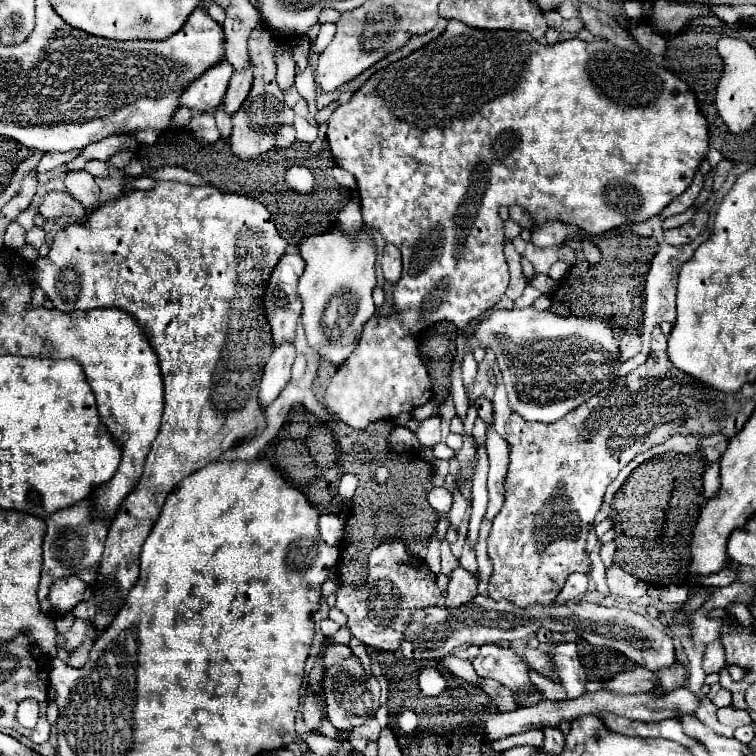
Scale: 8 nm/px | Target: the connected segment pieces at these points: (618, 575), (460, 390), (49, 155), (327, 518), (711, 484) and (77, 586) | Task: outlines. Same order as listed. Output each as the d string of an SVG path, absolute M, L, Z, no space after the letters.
M612 564L608 568L608 586L610 586L610 592L614 596L624 596L630 600L642 598L646 594L646 588L648 588L648 584L644 584L642 580L624 572L618 564Z
M454 354L452 358L452 398L454 398L454 406L456 406L456 412L458 416L464 420L464 414L466 414L466 392L464 392L464 386L462 386L462 362L460 362L460 356Z
M70 150L70 152L46 152L46 154L42 156L42 160L38 162L36 172L42 174L42 172L48 172L48 170L54 170L54 168L58 168L60 164L66 164L66 162L70 162L72 158L76 158L80 152L82 152L82 150Z
M322 514L318 520L318 530L320 530L320 536L326 544L338 546L340 538L344 534L344 524L334 514Z
M708 462L702 472L702 484L706 498L714 496L720 488L720 462Z
M66 576L50 586L50 606L54 616L62 616L66 612L72 612L76 604L82 602L86 592L86 584L78 576Z

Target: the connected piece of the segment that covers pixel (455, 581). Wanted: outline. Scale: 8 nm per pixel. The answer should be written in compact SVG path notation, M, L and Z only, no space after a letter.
M456 568L450 576L450 584L446 590L446 608L458 608L462 604L466 604L470 598L476 596L476 588L478 588L478 580L466 572L464 568Z

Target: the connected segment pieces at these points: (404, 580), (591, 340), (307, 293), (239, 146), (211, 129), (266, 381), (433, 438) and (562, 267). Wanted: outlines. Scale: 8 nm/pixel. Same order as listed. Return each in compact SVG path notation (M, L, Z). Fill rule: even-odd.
M402 542L382 544L368 556L368 578L362 588L342 586L336 592L336 608L348 618L350 632L366 646L378 650L398 650L404 640L406 624L416 610L436 606L442 592L436 586L436 576L430 568L410 554L406 554Z
M512 308L512 310L492 310L488 318L476 324L474 340L478 340L484 348L492 350L502 362L502 376L508 392L508 406L512 412L520 414L528 422L550 424L564 418L568 412L588 402L594 394L602 392L616 378L616 370L620 364L618 356L618 340L612 334L612 322L600 316L578 318L578 316L560 316L550 308L538 312L534 308Z
M332 230L306 238L300 244L300 254L306 262L298 284L298 296L304 304L300 320L304 324L308 344L320 354L320 358L340 366L352 354L364 324L376 312L372 300L372 288L376 286L376 254L372 238L366 232L360 232L356 240L350 240L340 230Z
M258 24L252 28L250 38L248 38L248 50L250 50L250 60L254 66L254 82L252 90L246 98L240 110L232 116L232 152L238 158L252 158L268 152L274 148L276 142L276 132L278 128L284 126L284 93L276 82L276 64L274 64L274 54L276 54L276 40L272 34Z
M196 114L190 122L190 130L194 134L194 138L198 138L200 142L216 142L218 136L218 128L214 124L214 116L212 114Z
M280 344L274 348L270 360L264 366L264 376L258 390L258 404L266 410L290 382L290 368L296 358L292 344Z
M426 418L424 424L418 428L418 440L424 446L434 446L440 440L440 420L438 418Z
M558 260L556 264L552 264L552 268L550 268L550 272L548 272L548 276L552 278L552 280L562 280L566 274L570 272L570 266L566 264L566 262L562 262L562 260Z

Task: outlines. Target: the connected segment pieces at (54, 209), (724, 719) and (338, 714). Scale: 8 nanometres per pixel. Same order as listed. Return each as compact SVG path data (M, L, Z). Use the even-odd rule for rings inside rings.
M66 192L46 194L40 204L40 214L44 220L56 220L64 216L64 218L72 218L74 222L84 222L88 218L88 210Z
M726 706L726 708L718 708L718 722L730 728L738 728L744 724L750 724L750 716L744 710L738 710L734 706Z
M348 660L346 664L336 664L334 668L328 668L322 686L324 686L324 696L326 696L328 720L338 730L348 728L348 714L344 712L344 708L352 708L352 728L356 728L356 726L362 726L364 722L368 722L380 706L380 686L374 678L366 676L360 660Z

